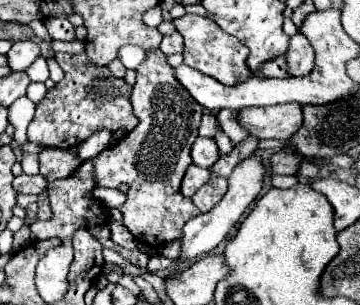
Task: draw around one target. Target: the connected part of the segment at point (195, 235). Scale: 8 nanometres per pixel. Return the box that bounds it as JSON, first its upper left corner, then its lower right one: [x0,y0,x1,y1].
[180,155,266,263]

